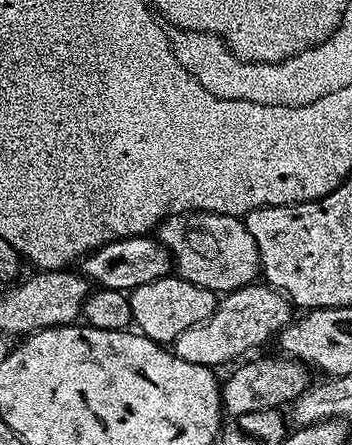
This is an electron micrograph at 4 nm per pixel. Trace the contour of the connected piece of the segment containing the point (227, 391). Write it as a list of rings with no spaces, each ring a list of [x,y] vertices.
[[[253,356],[248,359],[253,359],[253,361],[245,360],[233,368],[237,369],[229,375],[228,382],[225,380],[222,385],[222,409],[229,418],[246,415],[246,411],[280,409],[297,401],[303,395],[305,389],[309,388],[309,366],[305,365],[303,361],[294,360],[292,357],[275,356]]]

